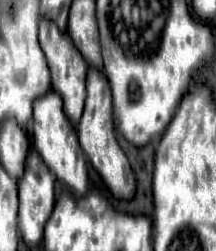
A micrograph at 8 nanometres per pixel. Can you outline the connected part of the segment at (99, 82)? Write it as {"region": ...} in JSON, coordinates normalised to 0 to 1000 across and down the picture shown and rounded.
{"region":[[[412,271],[412,295],[403,295],[403,398],[394,398],[394,446],[356,494],[356,542],[366,542],[366,574],[375,574],[384,606],[403,614],[421,661],[449,677],[449,693],[468,701],[477,733],[523,773],[523,789],[588,797],[588,805],[616,797],[625,749],[634,749],[625,693],[606,677],[606,653],[597,653],[579,606],[560,598],[560,582],[542,574],[542,550],[532,550],[505,327],[495,327],[486,295],[440,271]]]}

